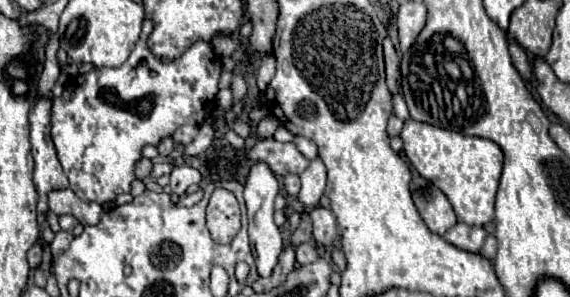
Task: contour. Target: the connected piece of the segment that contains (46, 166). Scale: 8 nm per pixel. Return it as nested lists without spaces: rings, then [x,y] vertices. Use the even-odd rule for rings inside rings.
[[[43,97],[29,113],[31,121],[31,145],[33,145],[33,159],[35,159],[35,189],[39,199],[45,199],[53,189],[69,187],[69,181],[61,169],[57,159],[55,145],[51,141],[51,99]]]

